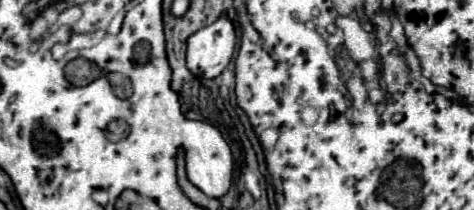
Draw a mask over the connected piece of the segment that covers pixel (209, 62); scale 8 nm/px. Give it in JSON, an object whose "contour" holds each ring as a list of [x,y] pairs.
{"contour":[[[222,16],[212,26],[194,32],[186,44],[186,66],[190,72],[194,72],[198,78],[216,78],[232,60],[236,48],[236,32],[232,22]]]}

